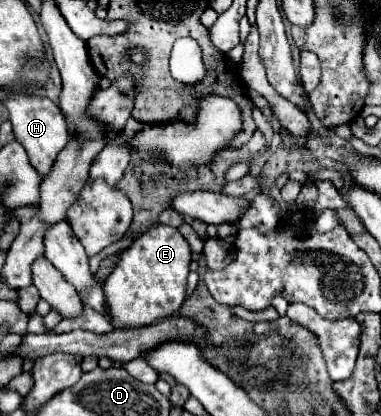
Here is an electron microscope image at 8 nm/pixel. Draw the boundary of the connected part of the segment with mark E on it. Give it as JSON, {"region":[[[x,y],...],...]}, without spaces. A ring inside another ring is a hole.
{"region":[[[154,224],[120,254],[112,274],[104,282],[108,310],[114,328],[140,328],[158,318],[174,314],[186,300],[186,278],[190,272],[192,250],[178,228]]]}

